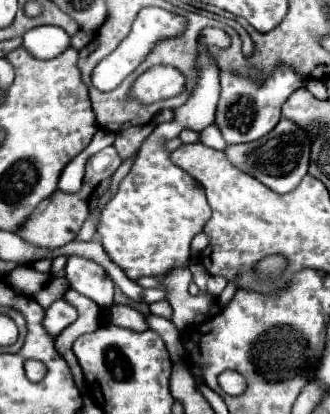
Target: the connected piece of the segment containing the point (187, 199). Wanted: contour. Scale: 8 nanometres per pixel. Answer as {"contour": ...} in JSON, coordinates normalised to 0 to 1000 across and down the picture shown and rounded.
{"contour":[[[609,130],[603,135],[603,174],[609,174],[603,198],[597,198],[579,237],[567,242],[567,251],[555,251],[530,266],[530,285],[518,295],[494,295],[494,300],[470,304],[458,329],[433,343],[427,362],[415,367],[415,382],[409,382],[391,420],[373,430],[361,464],[318,498],[318,507],[306,517],[306,536],[300,536],[306,589],[312,589],[318,609],[330,614],[330,623],[403,681],[427,667],[500,667],[530,647],[573,643],[573,589],[579,589],[585,570],[603,565],[615,556],[621,536],[639,527],[639,507],[633,507],[615,454],[591,435],[579,435],[573,420],[518,391],[518,367],[500,357],[500,343],[542,329],[542,319],[555,309],[579,309],[579,314],[609,319],[615,309],[627,309],[652,290],[652,261],[658,261],[658,242],[664,242],[664,222],[670,222],[664,164],[652,159],[652,150],[627,130]]]}

